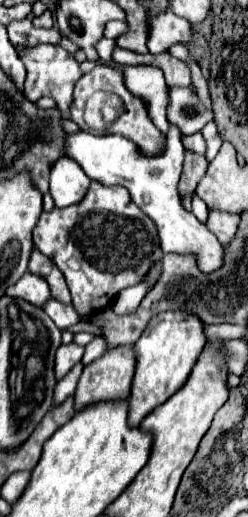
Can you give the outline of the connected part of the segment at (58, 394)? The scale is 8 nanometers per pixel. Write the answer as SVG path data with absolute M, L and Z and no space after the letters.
M79 362L79 364L75 364L75 366L69 370L69 374L67 374L63 380L57 382L55 392L53 392L53 402L55 402L55 404L61 404L67 396L71 396L71 394L75 392L75 386L77 386L77 380L79 380L79 376L81 376L81 370L83 370L83 364Z

